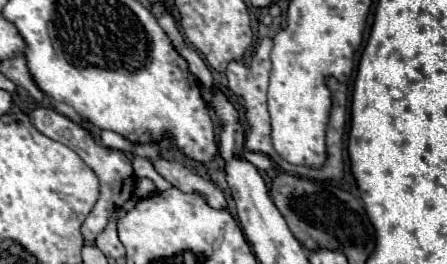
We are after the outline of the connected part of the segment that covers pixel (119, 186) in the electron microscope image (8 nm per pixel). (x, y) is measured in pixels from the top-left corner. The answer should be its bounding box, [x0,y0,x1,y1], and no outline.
[30,108,136,244]

